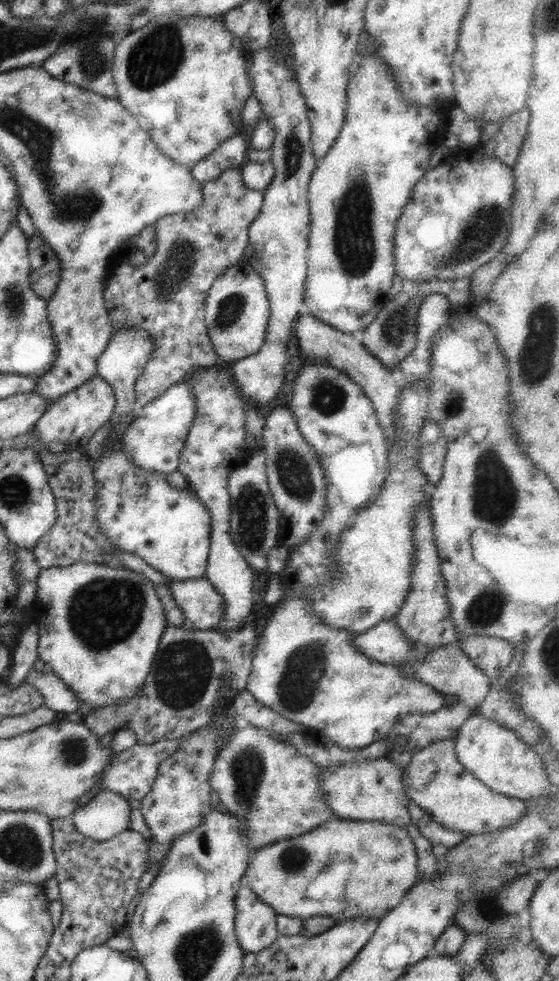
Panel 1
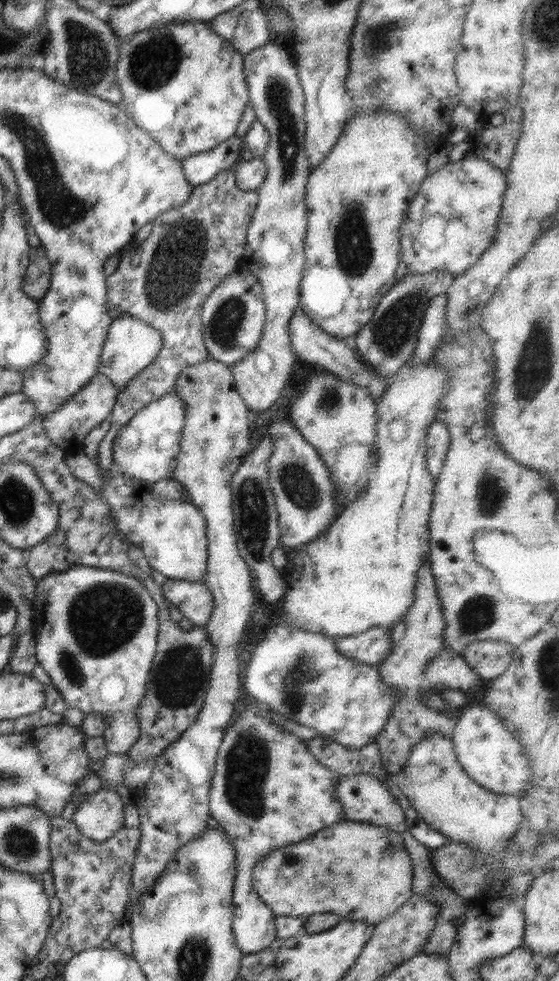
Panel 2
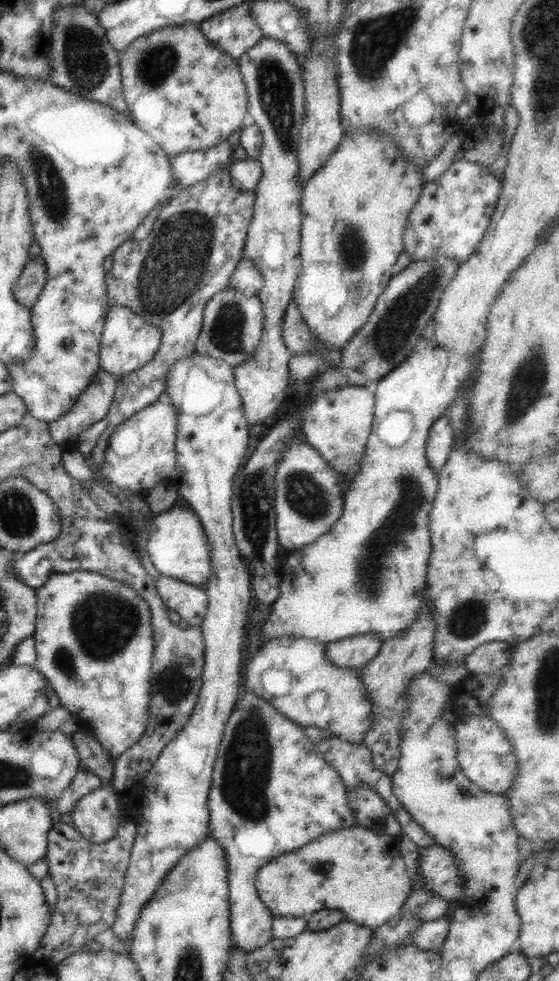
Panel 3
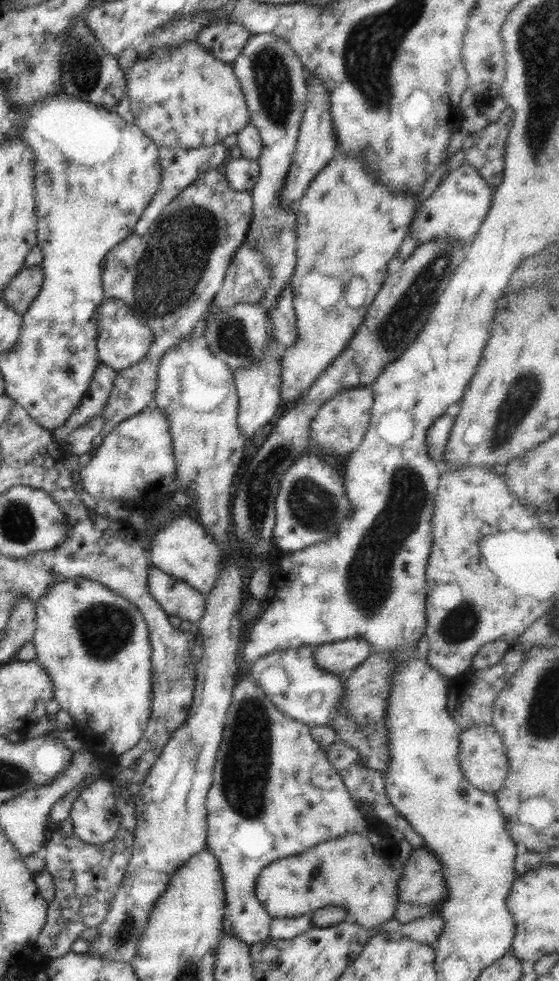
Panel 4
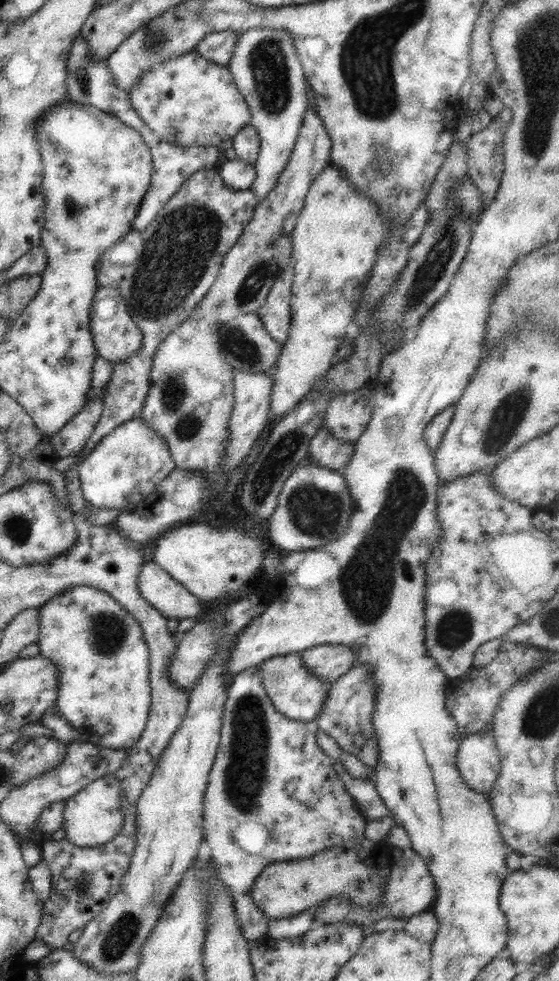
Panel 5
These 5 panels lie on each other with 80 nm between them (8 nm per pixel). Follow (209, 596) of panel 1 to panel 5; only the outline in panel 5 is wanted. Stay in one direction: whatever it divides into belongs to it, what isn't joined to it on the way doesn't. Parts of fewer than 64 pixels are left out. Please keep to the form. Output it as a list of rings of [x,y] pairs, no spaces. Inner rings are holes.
[[[154,561],[143,564],[137,583],[142,598],[167,619],[177,619],[180,621],[183,618],[194,618],[202,610],[202,600],[188,592],[182,584],[175,578],[172,578],[165,570],[162,570]]]

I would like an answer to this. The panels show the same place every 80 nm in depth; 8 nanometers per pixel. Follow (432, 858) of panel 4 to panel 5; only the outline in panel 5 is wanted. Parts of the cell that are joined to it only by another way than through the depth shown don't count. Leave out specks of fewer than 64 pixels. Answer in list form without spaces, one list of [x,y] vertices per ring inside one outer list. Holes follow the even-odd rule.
[[[400,825],[392,826],[386,843],[397,846],[404,853],[402,860],[398,864],[390,867],[385,887],[383,888],[383,901],[377,910],[377,913],[369,913],[364,909],[354,908],[354,916],[350,918],[352,922],[358,927],[374,926],[374,924],[381,918],[394,917],[408,919],[416,913],[422,913],[429,911],[436,896],[436,885],[434,879],[428,870],[426,861],[418,855],[418,853],[412,850],[410,838]]]

